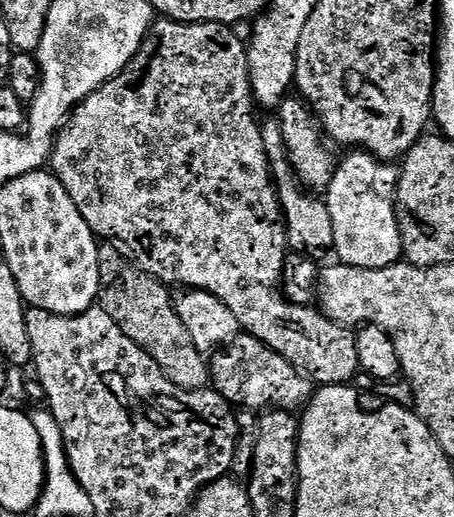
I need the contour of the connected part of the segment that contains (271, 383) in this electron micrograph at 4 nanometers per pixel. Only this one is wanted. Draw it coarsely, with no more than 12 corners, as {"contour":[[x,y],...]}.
{"contour":[[250,334],[210,357],[235,406],[299,410],[313,380]]}

